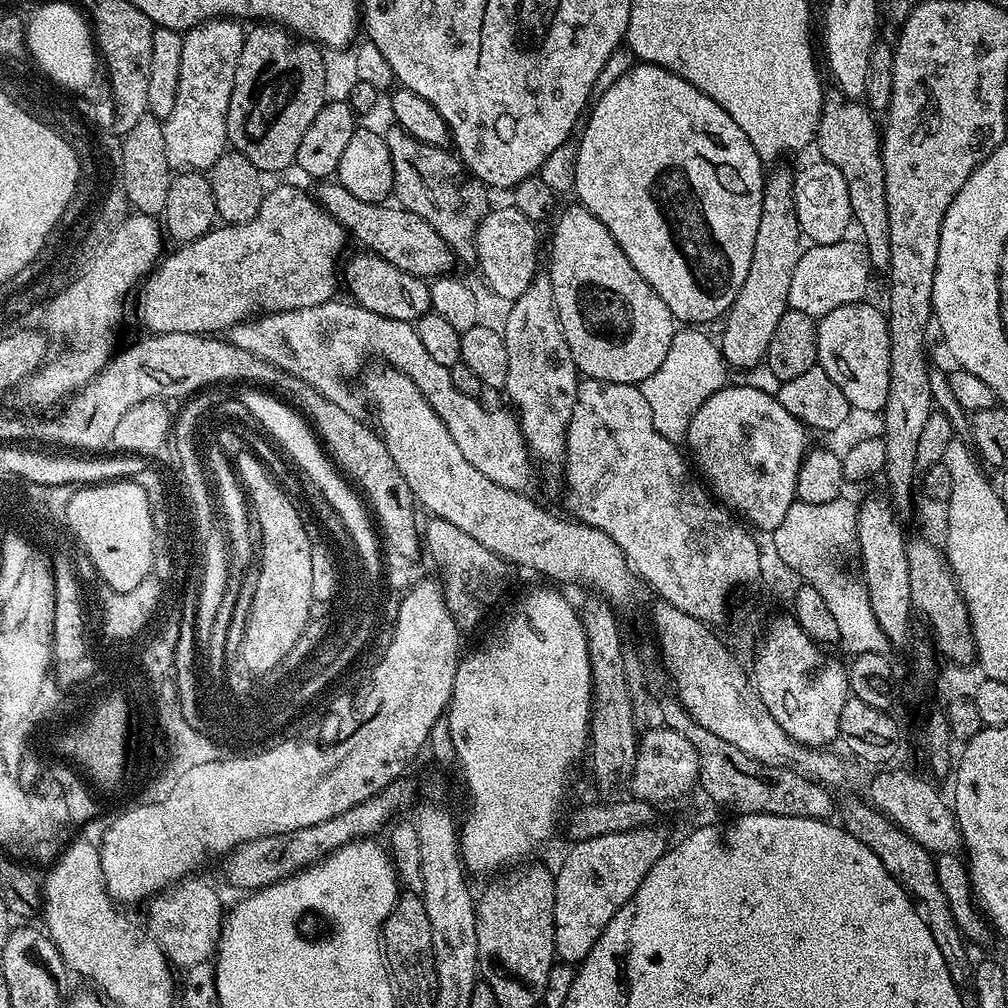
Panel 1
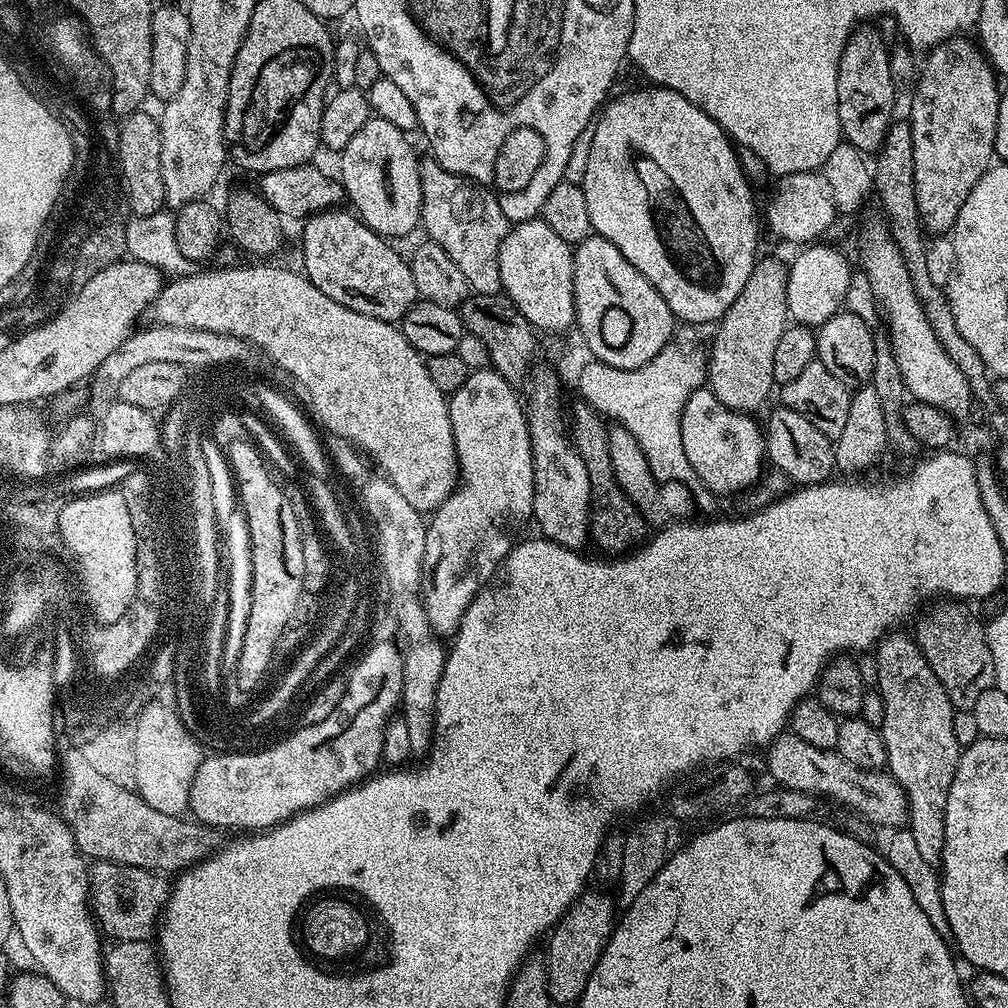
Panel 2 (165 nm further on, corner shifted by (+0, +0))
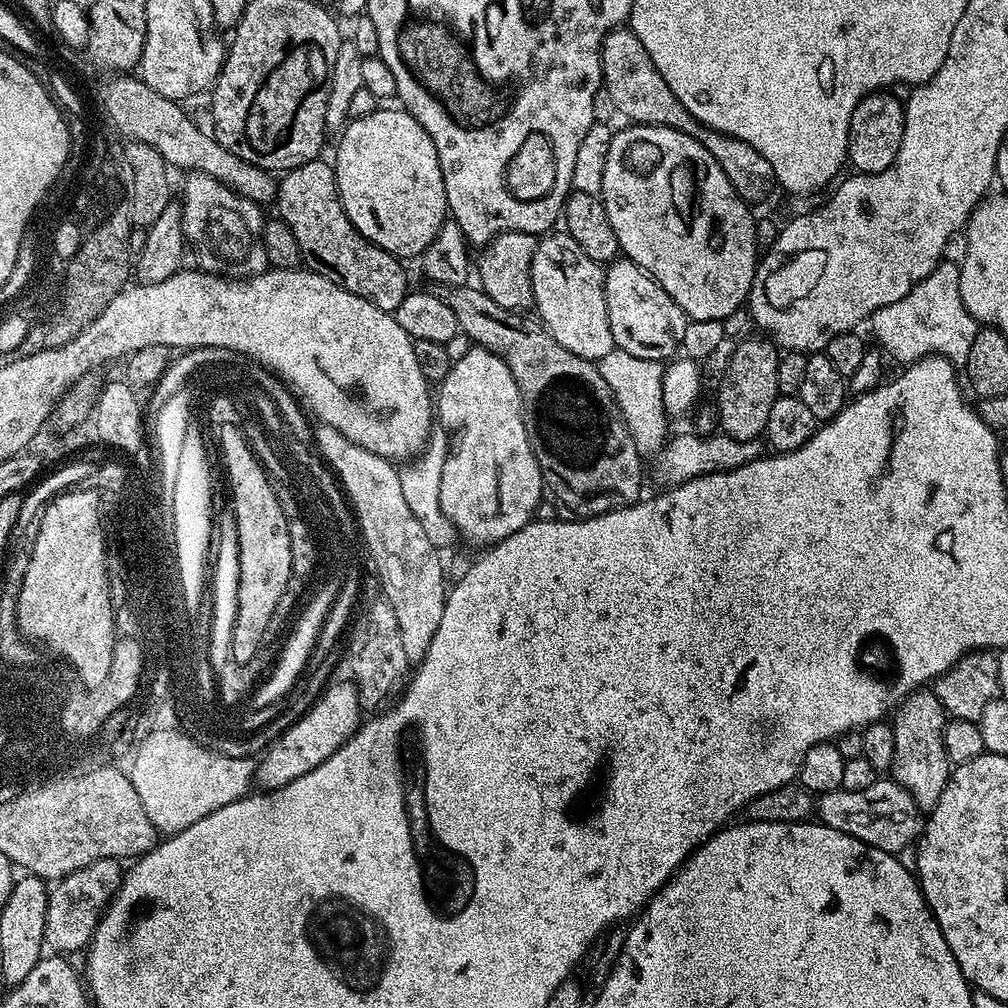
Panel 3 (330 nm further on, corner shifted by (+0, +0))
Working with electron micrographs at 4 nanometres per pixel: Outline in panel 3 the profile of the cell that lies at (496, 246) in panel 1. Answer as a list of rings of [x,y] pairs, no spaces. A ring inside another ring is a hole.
[[[560,231],[545,235],[534,250],[530,270],[534,312],[558,346],[566,346],[578,358],[598,362],[616,347],[606,310],[605,269],[567,231]]]

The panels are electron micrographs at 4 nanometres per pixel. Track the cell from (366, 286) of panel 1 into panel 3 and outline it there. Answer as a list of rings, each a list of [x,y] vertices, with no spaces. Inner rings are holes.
[[[324,158],[306,162],[297,168],[289,168],[279,177],[275,207],[280,207],[279,219],[294,230],[298,238],[300,259],[311,271],[336,281],[340,287],[374,302],[378,310],[395,313],[402,298],[410,291],[408,276],[399,259],[371,244],[350,222],[340,201],[336,185],[336,170]]]

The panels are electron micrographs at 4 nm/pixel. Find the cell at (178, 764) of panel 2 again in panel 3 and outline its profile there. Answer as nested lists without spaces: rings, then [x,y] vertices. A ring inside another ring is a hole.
[[[160,732],[160,736],[152,736],[152,740],[144,744],[136,762],[135,780],[144,797],[142,806],[146,810],[146,818],[150,818],[153,826],[164,834],[186,830],[186,826],[194,826],[194,822],[206,818],[206,814],[214,814],[214,810],[230,806],[230,802],[249,795],[251,788],[248,787],[253,787],[256,765],[257,761],[249,757],[223,756],[185,732],[181,736],[172,736],[172,732]]]

